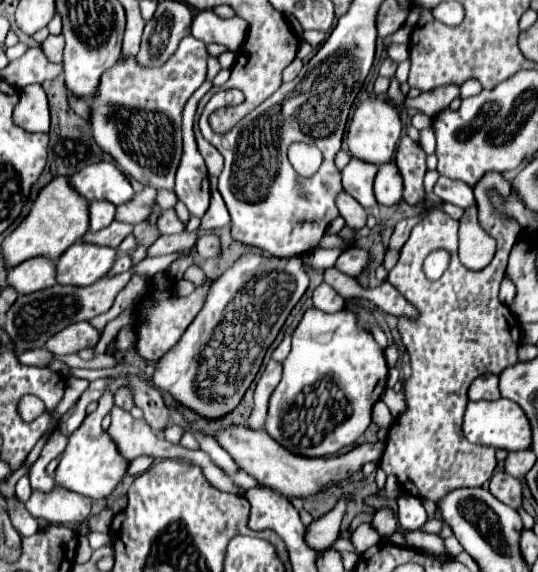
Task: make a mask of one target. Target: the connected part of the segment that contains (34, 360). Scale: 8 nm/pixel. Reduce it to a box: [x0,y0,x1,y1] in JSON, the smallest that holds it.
[18,350,52,366]

